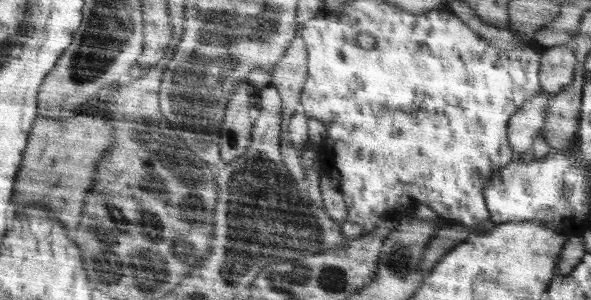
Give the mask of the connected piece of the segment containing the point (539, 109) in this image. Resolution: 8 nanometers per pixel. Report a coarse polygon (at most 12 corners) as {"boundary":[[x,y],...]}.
{"boundary":[[543,89],[508,123],[512,157],[541,137],[550,94]]}

